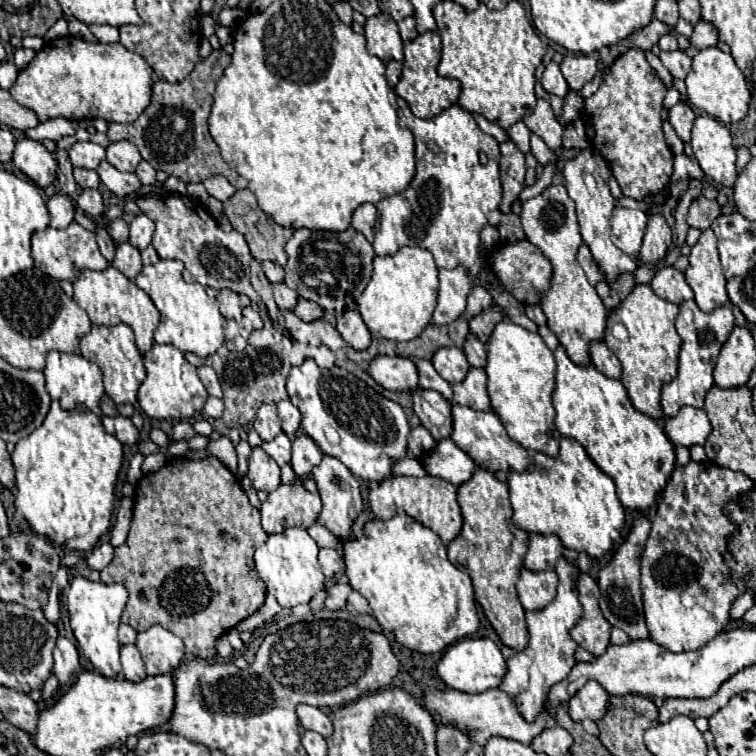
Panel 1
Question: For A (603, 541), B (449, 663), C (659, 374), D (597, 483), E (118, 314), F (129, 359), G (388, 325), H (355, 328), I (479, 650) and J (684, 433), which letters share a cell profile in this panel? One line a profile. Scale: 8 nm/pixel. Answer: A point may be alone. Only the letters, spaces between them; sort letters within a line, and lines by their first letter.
A D
B I
C
E
F
G
H
J

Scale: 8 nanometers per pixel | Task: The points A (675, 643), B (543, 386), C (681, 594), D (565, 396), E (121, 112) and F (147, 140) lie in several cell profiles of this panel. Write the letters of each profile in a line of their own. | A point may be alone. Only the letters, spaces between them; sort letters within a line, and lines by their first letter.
A C
B
D
E
F

